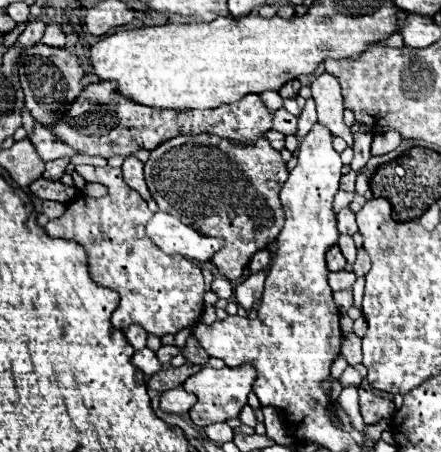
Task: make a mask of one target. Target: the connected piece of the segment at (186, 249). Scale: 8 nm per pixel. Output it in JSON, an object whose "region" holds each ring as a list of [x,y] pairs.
{"region":[[[156,212],[146,226],[150,240],[166,254],[180,254],[198,262],[212,262],[214,254],[226,246],[224,238],[206,236],[182,224],[178,218]]]}

